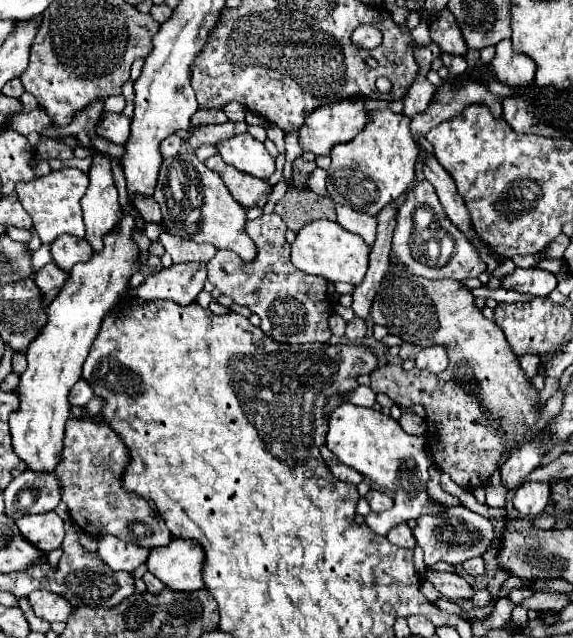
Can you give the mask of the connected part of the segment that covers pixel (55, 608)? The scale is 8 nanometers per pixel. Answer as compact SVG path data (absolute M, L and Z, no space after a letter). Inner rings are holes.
M36 590L28 596L28 600L30 600L34 614L48 622L66 622L66 618L72 612L70 602L66 598L60 598L60 594L56 592Z

